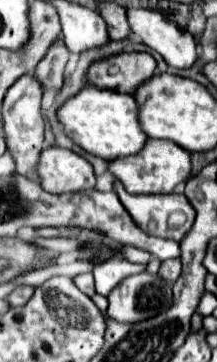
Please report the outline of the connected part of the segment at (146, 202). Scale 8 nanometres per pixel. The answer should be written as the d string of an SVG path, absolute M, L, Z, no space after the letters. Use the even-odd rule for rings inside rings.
M114 181L114 191L118 193L122 205L134 219L134 223L152 237L164 237L180 241L192 227L196 212L186 199L186 195L166 193L166 195L130 195L122 189L122 183ZM174 213L184 215L182 225L172 225L170 219Z

